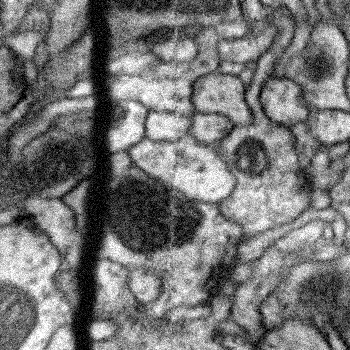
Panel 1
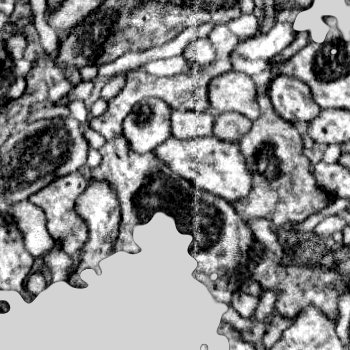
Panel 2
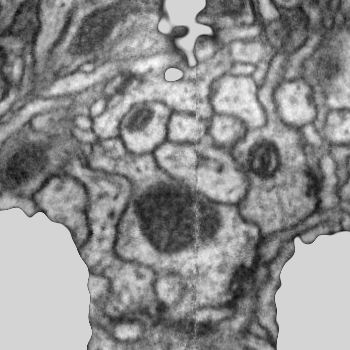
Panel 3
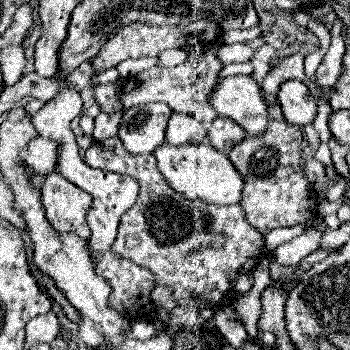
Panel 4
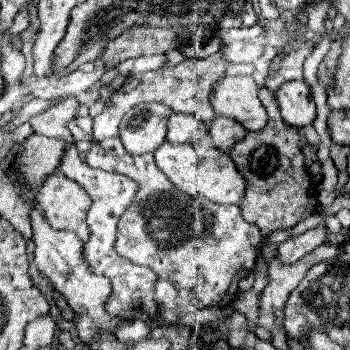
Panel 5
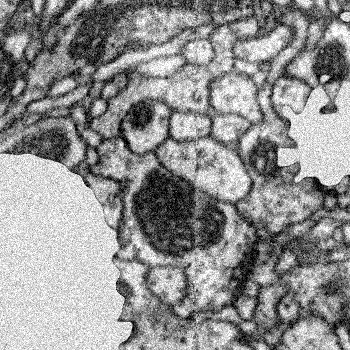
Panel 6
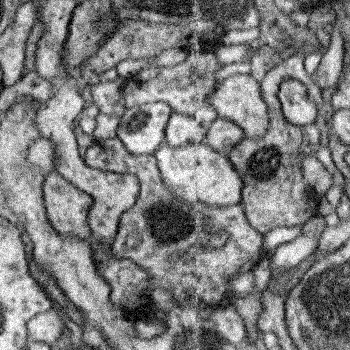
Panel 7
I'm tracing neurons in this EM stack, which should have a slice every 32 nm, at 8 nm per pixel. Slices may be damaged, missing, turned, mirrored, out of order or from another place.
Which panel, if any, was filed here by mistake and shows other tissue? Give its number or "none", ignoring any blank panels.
none

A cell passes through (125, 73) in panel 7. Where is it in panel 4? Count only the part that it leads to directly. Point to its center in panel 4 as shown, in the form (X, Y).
(131, 67)

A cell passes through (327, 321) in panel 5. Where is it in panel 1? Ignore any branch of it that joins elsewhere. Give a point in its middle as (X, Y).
(323, 293)

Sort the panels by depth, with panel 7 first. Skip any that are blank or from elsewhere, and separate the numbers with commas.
7, 4, 5, 3, 1, 6, 2

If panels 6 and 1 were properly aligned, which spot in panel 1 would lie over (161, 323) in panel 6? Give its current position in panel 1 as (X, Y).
(139, 322)

